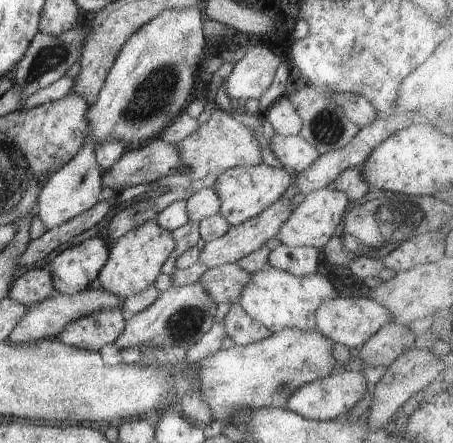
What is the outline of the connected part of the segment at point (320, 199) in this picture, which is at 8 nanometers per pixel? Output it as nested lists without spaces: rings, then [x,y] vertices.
[[[327,187],[310,192],[304,198],[304,202],[282,224],[282,228],[280,228],[276,238],[282,242],[282,245],[315,247],[322,250],[328,244],[328,240],[334,236],[334,232],[336,232],[336,228],[342,222],[342,216],[344,216],[348,206],[350,206],[350,198],[344,192],[329,190]]]

